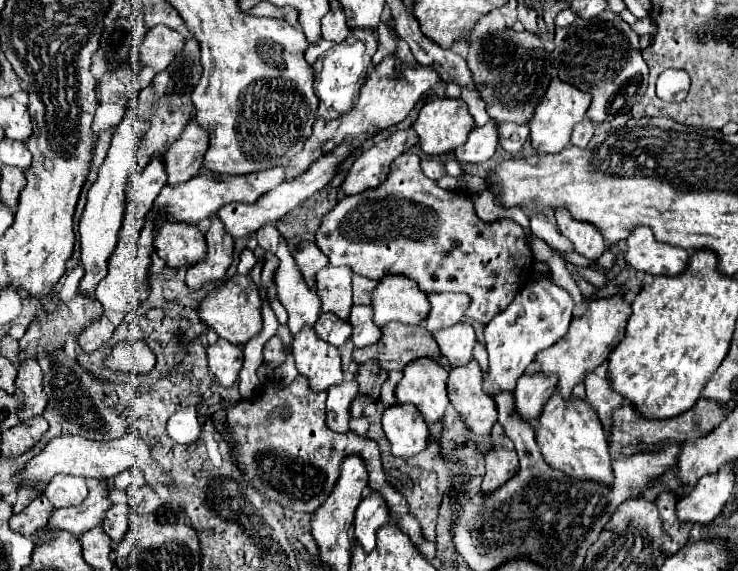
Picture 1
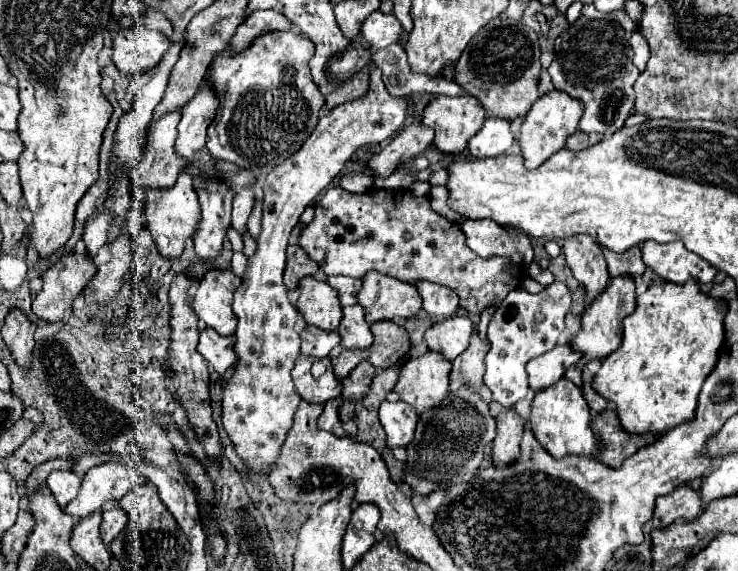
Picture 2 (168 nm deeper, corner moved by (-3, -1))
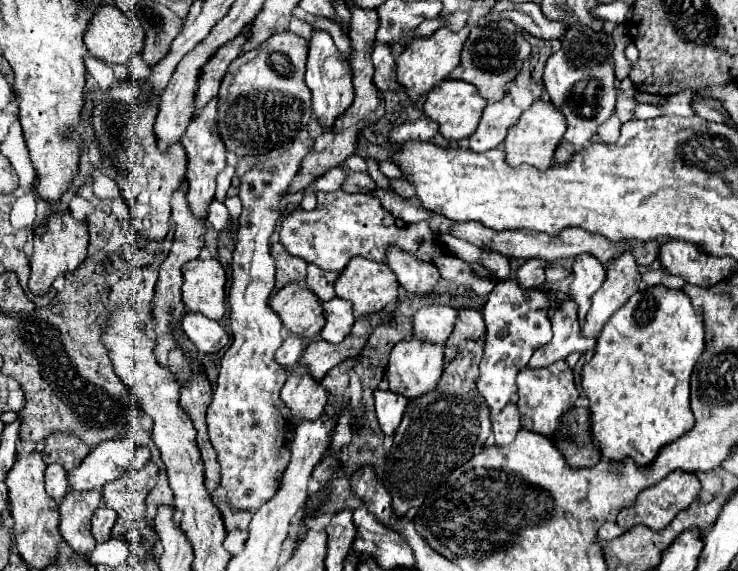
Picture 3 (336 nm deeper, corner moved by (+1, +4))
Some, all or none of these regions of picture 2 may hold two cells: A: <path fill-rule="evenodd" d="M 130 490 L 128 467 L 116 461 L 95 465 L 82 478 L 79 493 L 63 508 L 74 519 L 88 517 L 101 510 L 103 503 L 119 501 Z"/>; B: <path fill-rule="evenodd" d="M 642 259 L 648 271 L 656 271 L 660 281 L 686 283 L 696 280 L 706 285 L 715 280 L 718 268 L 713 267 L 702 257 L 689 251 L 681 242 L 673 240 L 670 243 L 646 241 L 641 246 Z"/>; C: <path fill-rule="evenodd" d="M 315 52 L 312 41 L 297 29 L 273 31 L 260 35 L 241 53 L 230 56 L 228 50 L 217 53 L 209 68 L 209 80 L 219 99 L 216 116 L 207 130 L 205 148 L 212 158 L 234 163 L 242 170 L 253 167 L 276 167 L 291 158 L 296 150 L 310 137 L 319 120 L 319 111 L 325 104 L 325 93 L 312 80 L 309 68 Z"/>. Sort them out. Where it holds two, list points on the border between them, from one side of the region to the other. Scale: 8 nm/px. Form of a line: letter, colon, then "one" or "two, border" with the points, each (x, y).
A: one
B: one
C: one

